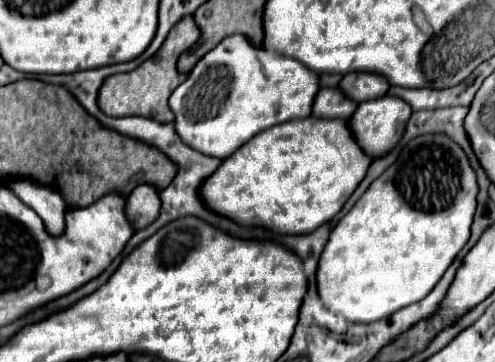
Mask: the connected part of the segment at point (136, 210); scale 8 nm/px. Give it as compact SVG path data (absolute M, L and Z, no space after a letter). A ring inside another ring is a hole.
M140 185L136 187L130 197L128 197L128 205L126 205L126 213L128 219L132 223L132 227L136 231L140 231L142 227L150 225L158 213L160 213L160 191L152 185Z

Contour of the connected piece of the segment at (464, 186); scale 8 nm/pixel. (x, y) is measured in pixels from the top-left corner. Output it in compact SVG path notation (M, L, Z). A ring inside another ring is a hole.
M436 133L436 135L420 135L412 141L406 143L406 147L402 149L402 153L398 155L398 159L376 179L372 181L372 185L366 189L366 193L356 201L356 205L350 209L350 213L346 213L338 225L332 229L330 239L324 247L324 253L320 257L320 265L318 265L318 291L320 297L324 299L324 305L330 311L336 311L338 315L344 315L346 319L352 321L360 321L360 323L368 323L368 321L376 321L382 319L384 315L390 315L392 311L398 311L400 307L406 307L408 303L420 301L424 295L428 295L428 291L432 291L432 287L442 279L444 271L450 267L450 263L454 261L454 257L460 253L460 249L466 245L466 241L470 239L470 225L476 213L476 195L478 195L478 181L476 181L476 171L472 169L464 149L454 143L448 135L444 133Z

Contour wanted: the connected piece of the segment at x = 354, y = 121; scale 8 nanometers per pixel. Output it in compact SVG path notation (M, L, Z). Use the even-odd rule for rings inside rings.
M384 95L378 99L370 99L358 105L356 115L350 117L350 129L356 137L356 141L362 145L362 149L372 157L380 157L386 155L390 149L396 147L396 143L402 139L406 123L412 115L412 107L408 107L408 103L404 103L400 97L392 97L392 95Z

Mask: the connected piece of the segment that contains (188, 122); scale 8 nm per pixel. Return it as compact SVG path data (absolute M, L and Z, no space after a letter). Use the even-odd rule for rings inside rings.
M230 35L196 63L188 79L172 93L170 107L176 115L176 131L184 143L204 155L226 159L260 131L284 121L308 117L312 113L312 103L318 89L318 73L302 65L298 59L254 47L246 35Z

